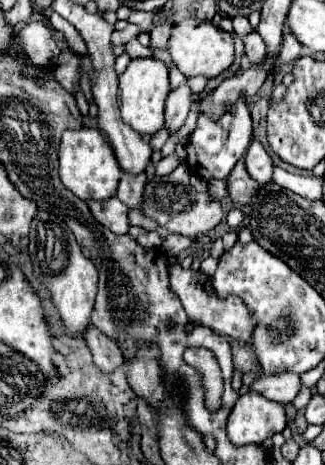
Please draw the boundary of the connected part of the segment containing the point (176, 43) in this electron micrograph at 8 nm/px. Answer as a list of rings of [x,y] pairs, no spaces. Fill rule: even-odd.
[[[195,18],[181,20],[173,26],[167,48],[173,58],[173,64],[185,74],[185,78],[199,74],[207,78],[215,78],[221,72],[225,72],[233,62],[233,36],[215,28],[213,22],[201,22]]]

